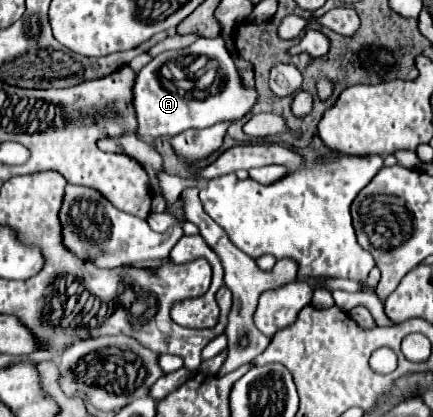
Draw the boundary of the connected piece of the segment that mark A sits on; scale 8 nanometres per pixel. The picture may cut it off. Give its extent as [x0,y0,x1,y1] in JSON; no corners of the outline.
[133,36,257,140]

